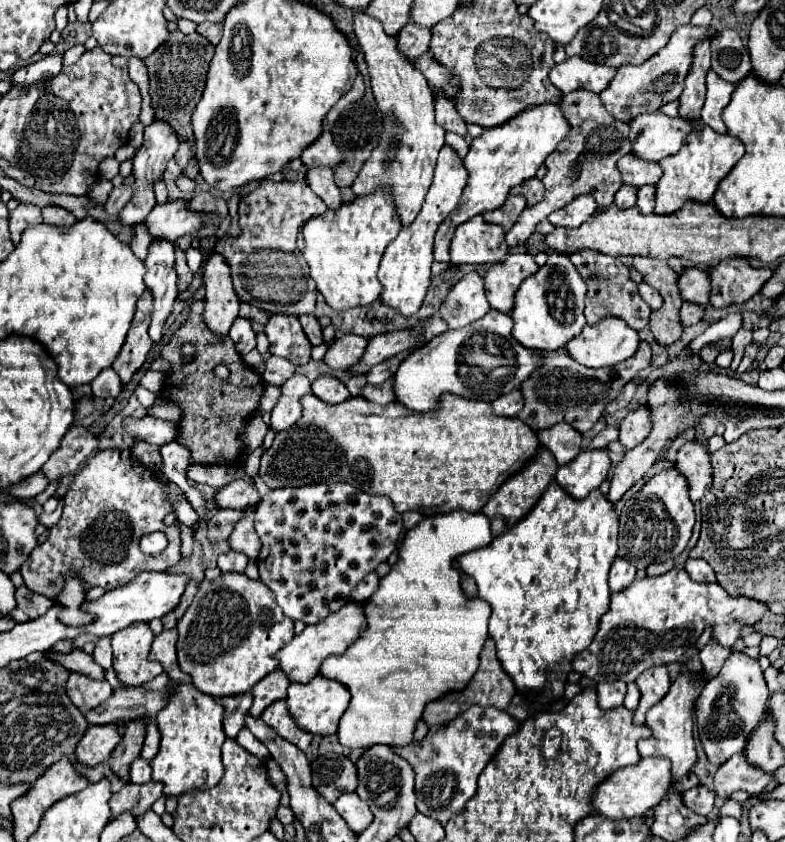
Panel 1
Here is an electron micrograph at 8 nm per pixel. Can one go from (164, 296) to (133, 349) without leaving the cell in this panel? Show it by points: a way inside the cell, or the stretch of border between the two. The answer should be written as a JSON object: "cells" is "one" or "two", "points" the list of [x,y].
{"cells":"two","points":[[146,290],[151,290],[154,295],[154,311],[148,330],[149,337],[154,343]]}

